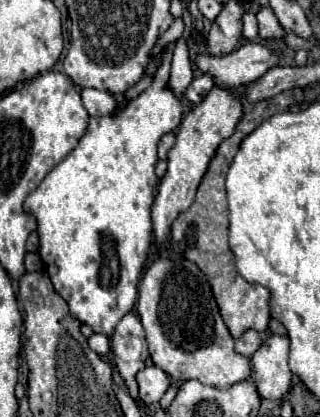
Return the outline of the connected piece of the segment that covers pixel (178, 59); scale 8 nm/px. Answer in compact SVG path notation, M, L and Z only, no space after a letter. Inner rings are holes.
M179 38L173 48L169 86L181 98L185 94L187 86L191 84L191 80L193 80L193 64L189 58L189 48L187 48L187 42L183 38Z

